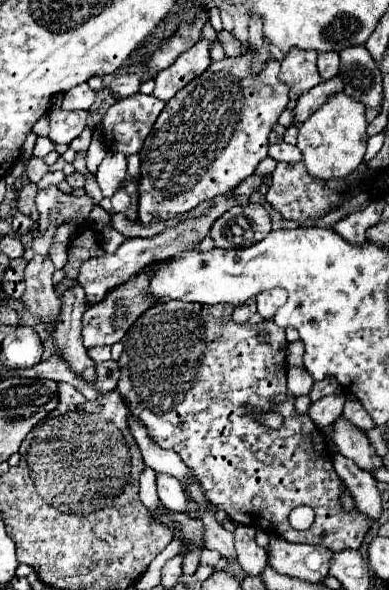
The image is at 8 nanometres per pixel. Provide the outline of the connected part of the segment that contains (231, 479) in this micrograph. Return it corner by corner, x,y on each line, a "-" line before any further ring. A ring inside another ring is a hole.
181,300
159,302
143,312
123,338
125,348
119,358
121,378
117,382
119,394
127,400
131,414
147,428
149,438
161,448
175,450
201,482
209,504
217,510
225,510
233,522
267,530
287,542
327,546
329,550
359,548
373,522
357,510
341,510
339,494
343,482
333,470
325,434
307,414
301,416
295,412
293,400
283,404
271,402
271,396
285,392
285,330
273,320
261,320
255,326
249,322
235,324
231,322
231,312
233,306
225,304
205,306
-
259,332
267,332
269,338
257,340
255,336
-
243,404
257,410
277,410
283,414
285,422
279,430
265,428
255,418
241,416
-
301,504
315,510
315,522
305,532
297,532
289,524
289,512

